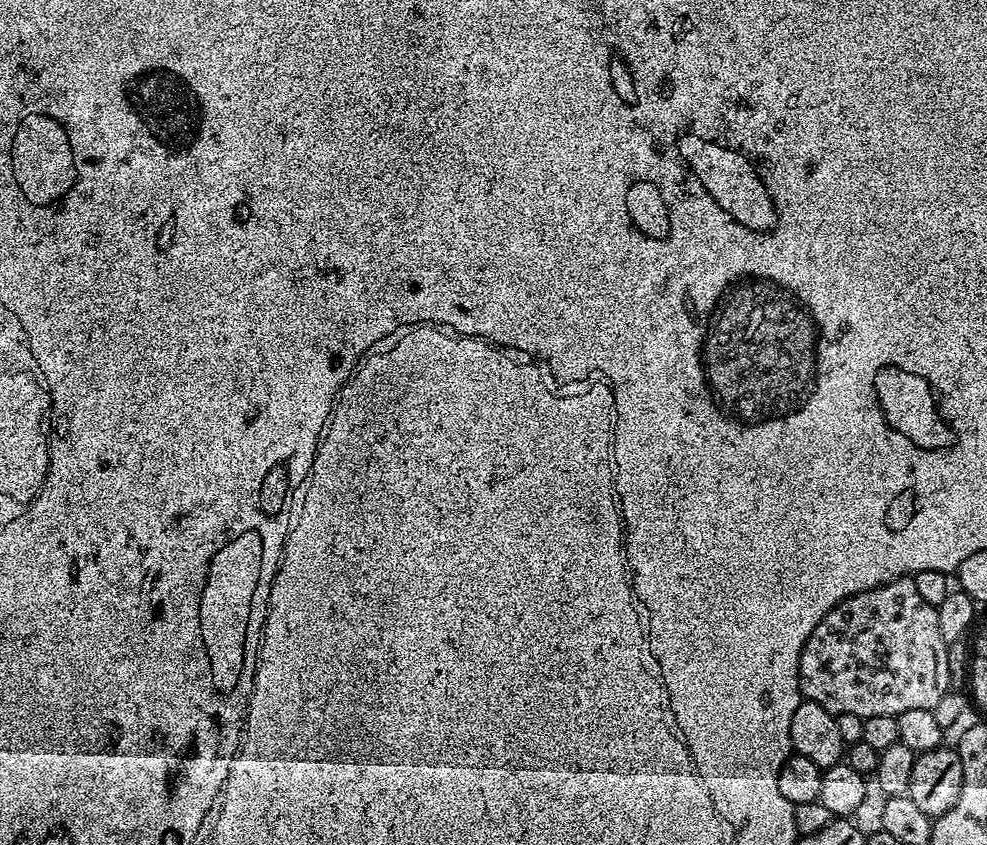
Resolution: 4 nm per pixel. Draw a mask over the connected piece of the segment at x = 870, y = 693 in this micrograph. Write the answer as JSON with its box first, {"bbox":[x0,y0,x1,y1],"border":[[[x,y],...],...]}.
{"bbox":[801,578,952,717],"border":[[[912,578],[895,580],[874,590],[847,596],[824,615],[818,626],[814,626],[802,650],[801,697],[818,702],[818,706],[836,716],[897,717],[906,710],[932,710],[950,691],[948,683],[952,680],[952,668],[948,665],[950,646],[942,640],[936,609],[918,594]]]}

